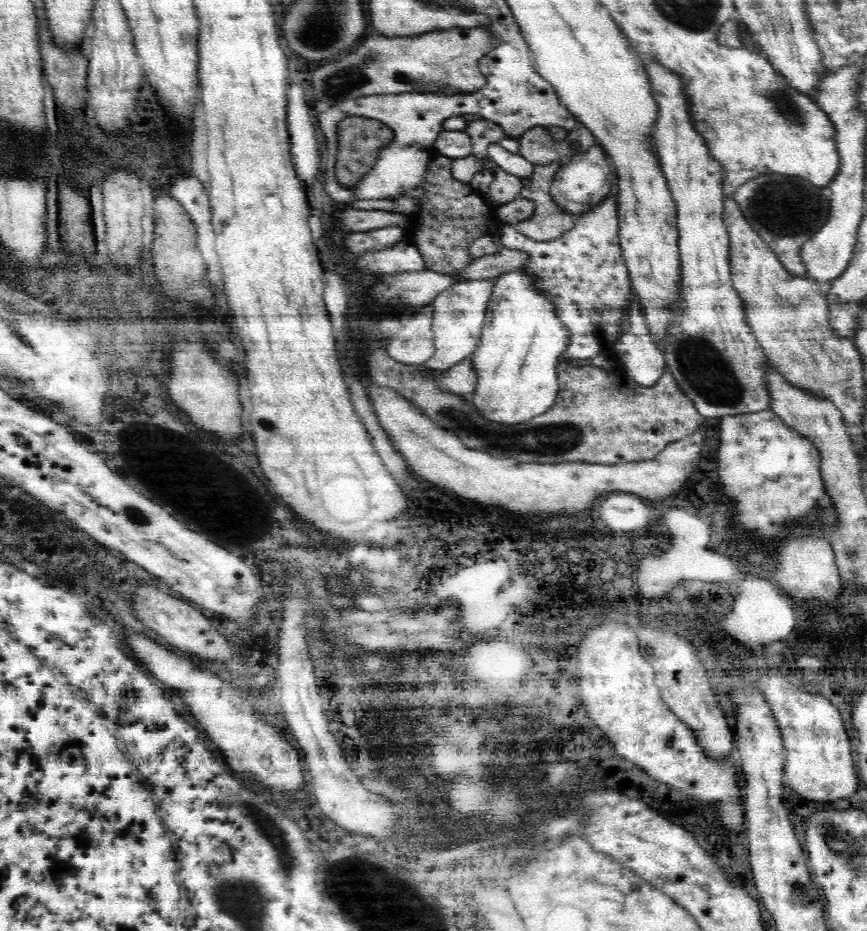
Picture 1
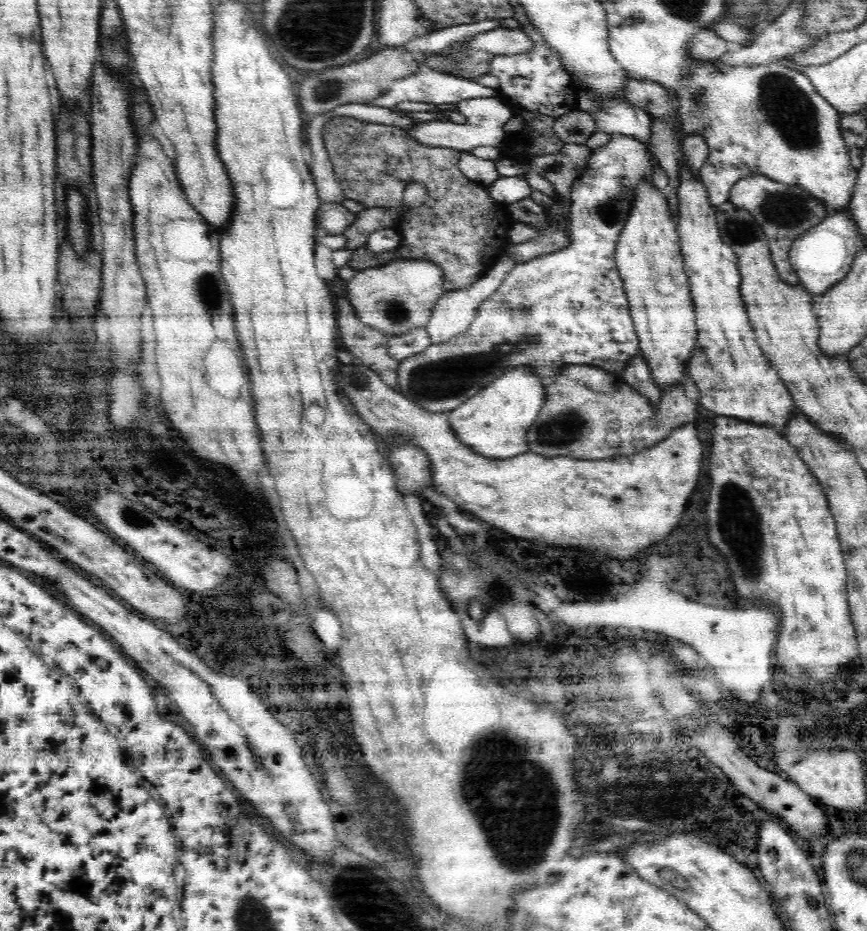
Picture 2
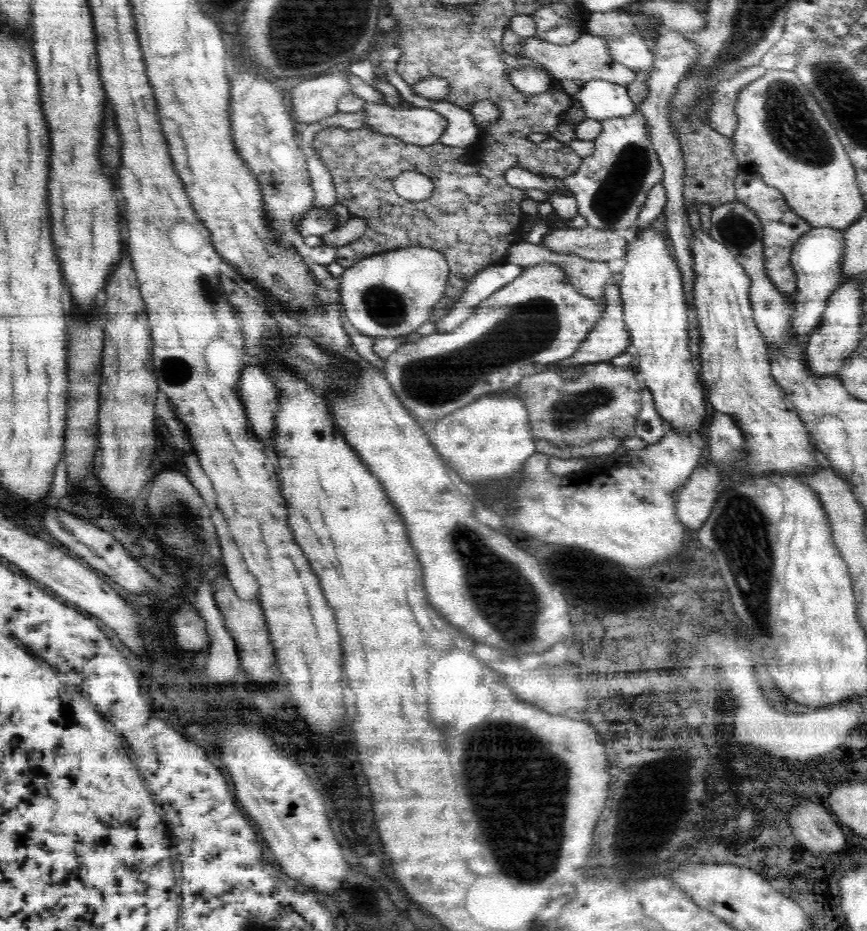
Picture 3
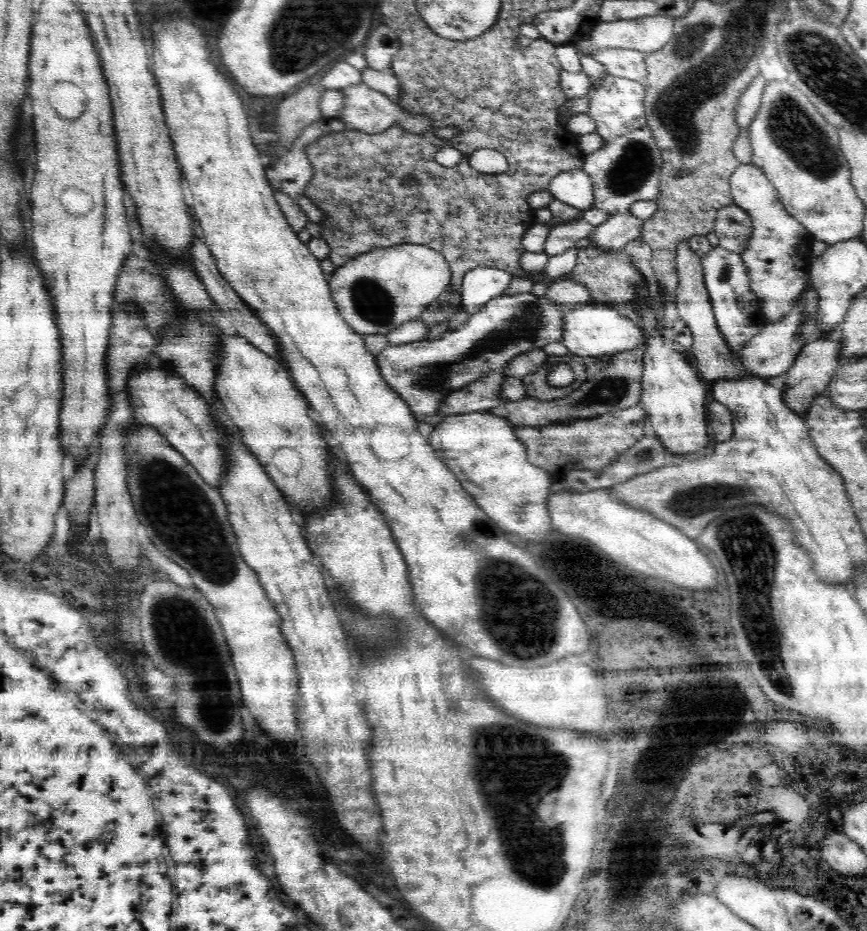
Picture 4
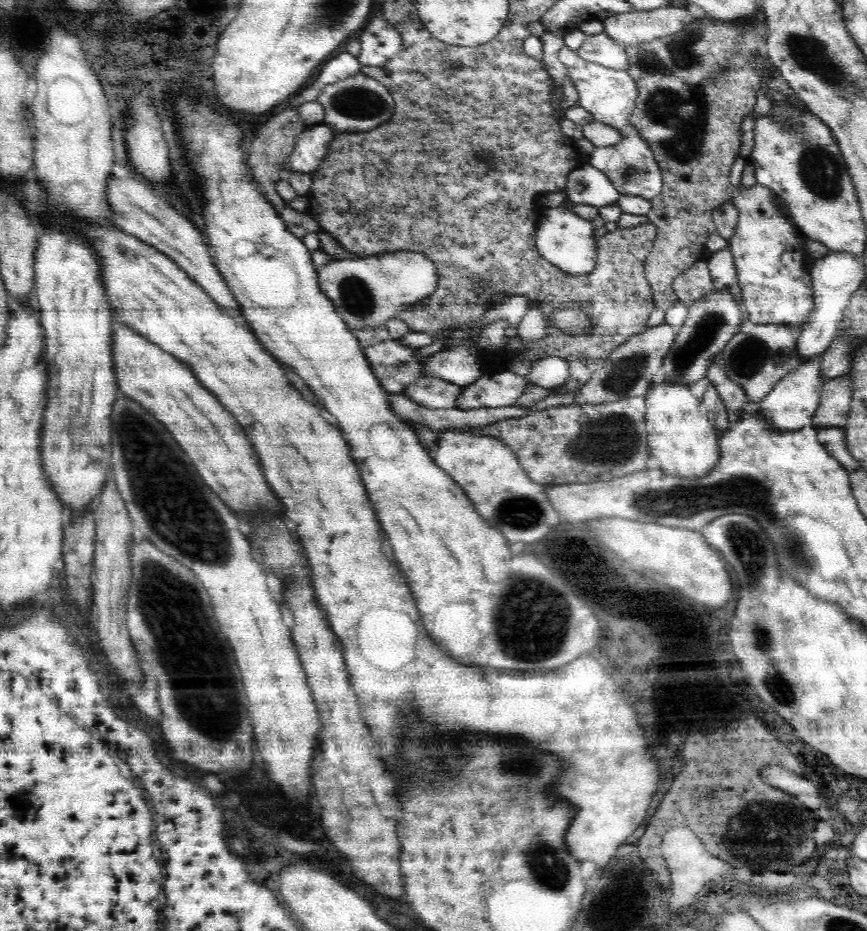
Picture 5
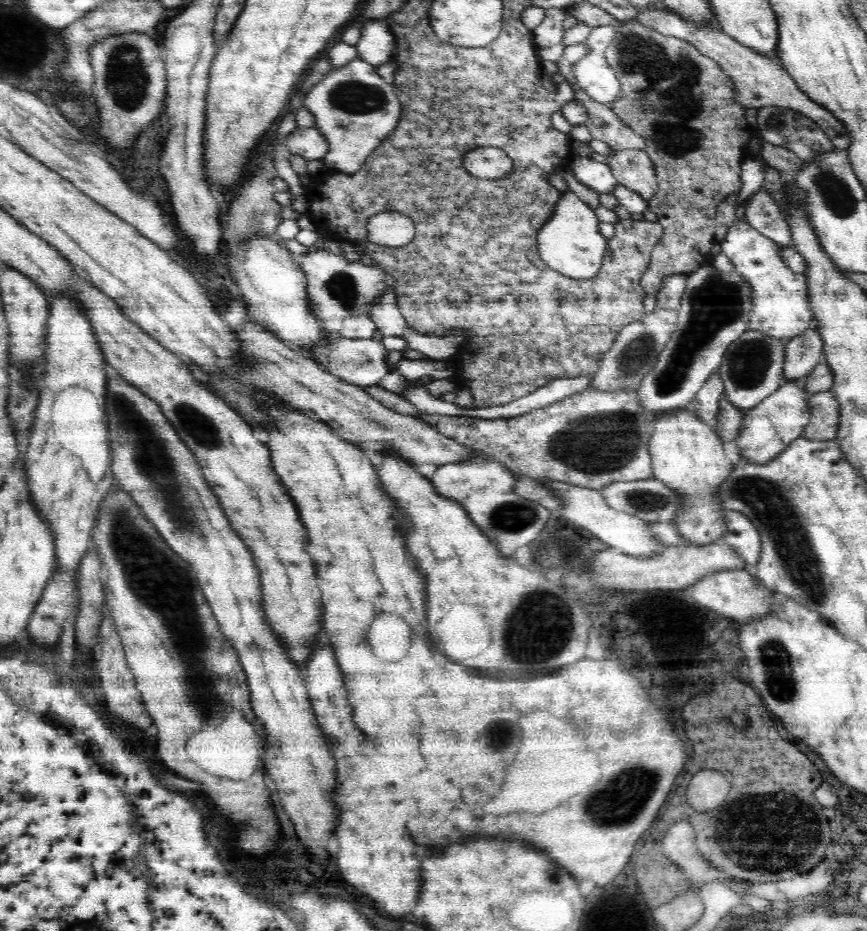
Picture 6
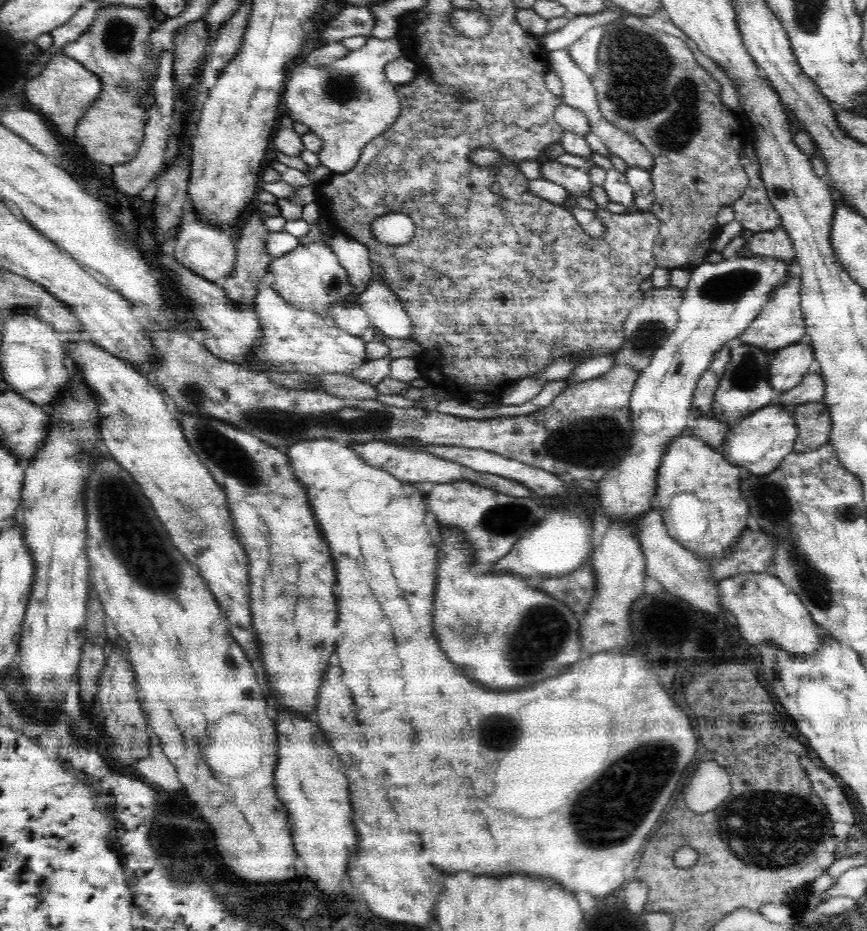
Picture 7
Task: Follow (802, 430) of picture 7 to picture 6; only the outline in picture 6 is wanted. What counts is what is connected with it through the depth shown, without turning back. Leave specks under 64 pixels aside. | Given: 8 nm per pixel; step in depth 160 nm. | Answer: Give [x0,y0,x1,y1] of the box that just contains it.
[801,391,840,441]

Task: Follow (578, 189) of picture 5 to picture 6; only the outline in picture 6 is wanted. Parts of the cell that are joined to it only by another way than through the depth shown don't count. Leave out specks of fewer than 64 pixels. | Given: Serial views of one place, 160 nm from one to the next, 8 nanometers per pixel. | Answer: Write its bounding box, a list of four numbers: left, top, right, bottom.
[568,155,617,194]

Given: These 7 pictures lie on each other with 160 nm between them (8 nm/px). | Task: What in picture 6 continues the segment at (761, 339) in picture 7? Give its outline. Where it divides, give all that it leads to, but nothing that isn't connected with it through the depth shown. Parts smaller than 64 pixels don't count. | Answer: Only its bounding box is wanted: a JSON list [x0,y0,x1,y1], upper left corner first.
[721,218,814,339]

